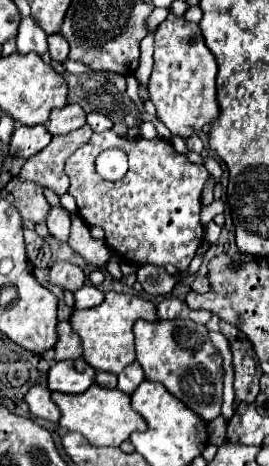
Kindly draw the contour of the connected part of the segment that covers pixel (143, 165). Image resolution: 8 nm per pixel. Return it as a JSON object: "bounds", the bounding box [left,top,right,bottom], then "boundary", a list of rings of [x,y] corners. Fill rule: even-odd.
{"bounds":[65,131,209,271],"boundary":[[[103,131],[103,133],[93,133],[91,139],[81,145],[65,163],[65,173],[71,181],[69,185],[69,195],[75,197],[77,201],[77,211],[83,217],[87,225],[97,225],[105,231],[105,241],[107,245],[127,263],[135,265],[175,265],[179,271],[185,271],[195,257],[195,251],[203,243],[203,223],[199,219],[201,213],[201,191],[205,187],[205,181],[209,179],[209,173],[203,165],[191,163],[185,155],[177,153],[171,145],[171,141],[163,141],[159,137],[155,139],[125,139],[119,137],[115,131]],[[119,147],[127,153],[129,157],[129,171],[125,173],[123,179],[119,181],[107,181],[95,171],[95,159],[99,153],[105,149]]]}

